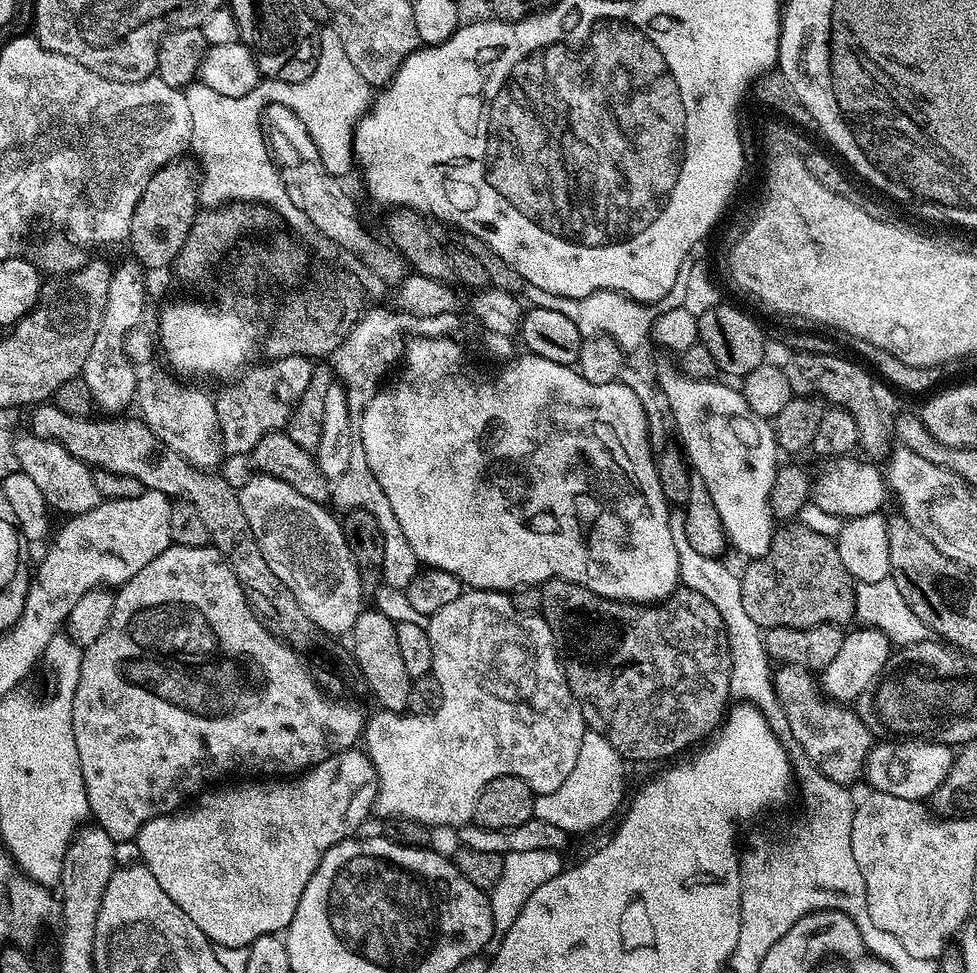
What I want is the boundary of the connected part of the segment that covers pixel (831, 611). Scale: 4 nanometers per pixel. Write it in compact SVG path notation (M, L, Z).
M788 522L773 531L772 541L766 552L761 556L749 559L747 564L748 569L742 572L740 576L742 606L746 606L746 614L750 614L750 619L761 630L770 628L813 628L819 624L838 624L844 626L847 625L846 622L848 619L851 621L856 615L856 589L854 587L854 581L851 574L847 572L846 566L842 564L842 560L839 558L839 550L836 548L836 540L833 537L818 534L799 522Z

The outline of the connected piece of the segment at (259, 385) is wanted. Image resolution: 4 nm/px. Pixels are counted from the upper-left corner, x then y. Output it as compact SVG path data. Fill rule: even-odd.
M291 356L263 363L257 363L235 382L221 387L224 389L220 393L215 393L220 442L229 457L247 457L266 434L287 429L294 406L298 406L298 398L302 398L302 393L306 391L314 367L307 356Z

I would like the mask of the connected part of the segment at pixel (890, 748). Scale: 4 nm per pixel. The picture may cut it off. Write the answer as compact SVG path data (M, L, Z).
M897 740L892 744L879 743L869 752L866 780L875 792L892 794L907 801L925 801L946 781L955 760L951 745L925 740Z

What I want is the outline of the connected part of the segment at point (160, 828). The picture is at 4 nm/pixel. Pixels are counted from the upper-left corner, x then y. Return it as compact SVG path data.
M349 750L346 752L339 752L339 754L337 754L336 756L329 756L326 762L316 764L314 767L299 773L299 775L297 775L295 778L256 778L251 782L244 783L248 784L240 784L237 786L237 788L217 787L215 790L205 790L199 793L199 795L197 795L195 799L193 799L187 806L181 806L174 812L167 812L165 816L159 816L158 818L154 818L150 822L146 822L146 826L142 826L142 830L139 832L139 834L137 834L134 841L134 847L136 847L138 851L140 851L139 859L150 870L150 874L154 874L154 878L158 881L158 886L162 886L162 890L166 890L166 894L170 894L170 902L177 904L182 910L182 914L186 914L186 918L190 918L190 922L194 922L194 926L198 926L202 930L202 934L206 934L206 938L208 940L211 940L213 945L221 944L222 946L226 946L227 948L247 948L249 944L252 944L258 938L262 938L263 936L271 936L273 934L280 934L283 933L285 929L287 929L288 924L294 918L294 910L296 909L298 902L302 898L302 890L306 890L306 882L310 882L310 878L314 874L314 870L318 870L318 866L322 862L322 858L325 856L325 854L328 853L328 851L330 851L333 846L335 846L336 844L341 844L343 840L355 837L357 833L359 833L356 831L359 830L360 823L362 823L363 820L367 818L368 811L370 813L373 811L374 801L378 795L378 788L376 785L376 770L375 768L373 768L372 762L368 758L368 753L363 750Z

